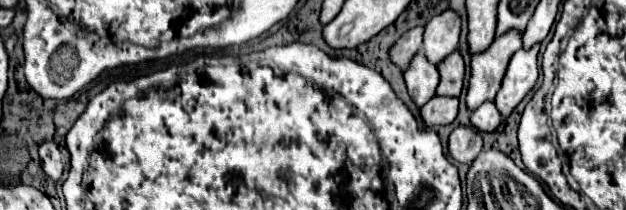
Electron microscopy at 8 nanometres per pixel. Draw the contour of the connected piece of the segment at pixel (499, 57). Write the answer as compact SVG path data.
M508 30L508 34L496 36L492 46L488 46L488 50L472 56L472 76L466 96L468 110L474 110L482 102L496 98L508 60L520 48L522 48L522 32Z

